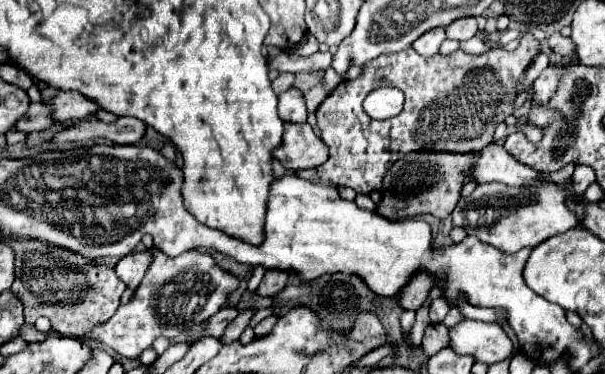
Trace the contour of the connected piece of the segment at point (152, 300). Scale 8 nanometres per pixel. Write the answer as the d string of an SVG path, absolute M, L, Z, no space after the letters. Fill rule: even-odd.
M153 247L151 265L133 299L127 305L121 305L109 321L97 325L87 337L101 341L105 347L113 349L119 355L139 357L143 349L151 347L155 337L163 335L175 339L177 331L183 331L215 315L227 301L229 293L237 287L239 279L229 271L223 271L207 253L187 251L183 255L169 257L161 249Z

